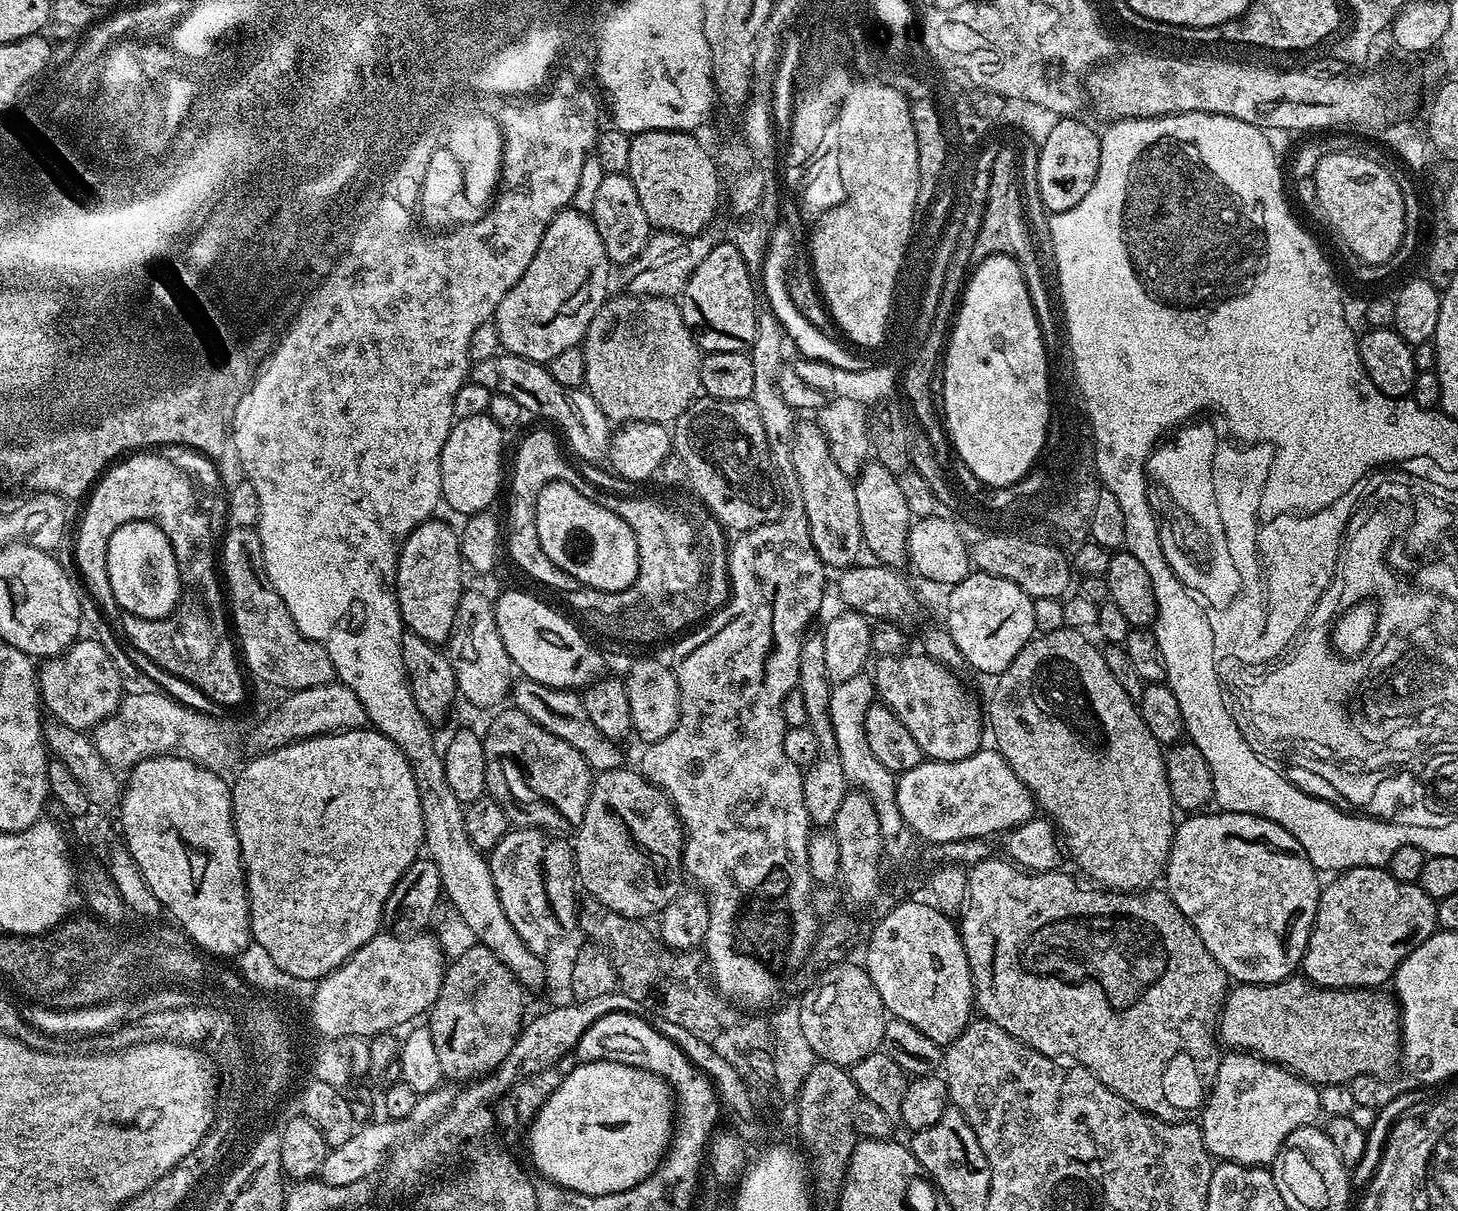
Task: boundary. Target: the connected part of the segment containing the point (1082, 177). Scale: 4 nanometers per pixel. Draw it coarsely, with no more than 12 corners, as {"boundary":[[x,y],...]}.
{"boundary":[[1057,119],[1035,155],[1052,214],[1078,206],[1098,178],[1101,133]]}

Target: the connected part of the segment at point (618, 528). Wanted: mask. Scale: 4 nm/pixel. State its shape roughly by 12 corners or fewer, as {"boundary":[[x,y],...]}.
{"boundary":[[561,480],[536,506],[538,542],[577,585],[624,591],[634,530]]}

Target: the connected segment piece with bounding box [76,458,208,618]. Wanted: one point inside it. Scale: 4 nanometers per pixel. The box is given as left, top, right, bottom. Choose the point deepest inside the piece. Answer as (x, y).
(129, 487)

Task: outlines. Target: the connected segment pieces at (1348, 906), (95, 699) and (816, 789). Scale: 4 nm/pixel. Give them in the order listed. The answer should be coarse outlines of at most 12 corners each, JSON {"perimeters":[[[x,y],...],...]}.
{"perimeters":[[[1384,868],[1325,883],[1304,951],[1320,988],[1379,989],[1437,931]],[[96,640],[39,665],[43,707],[91,730],[126,686]],[[807,633],[798,687],[819,746],[804,772],[809,821],[831,825],[848,791],[830,723],[823,633]]]}

